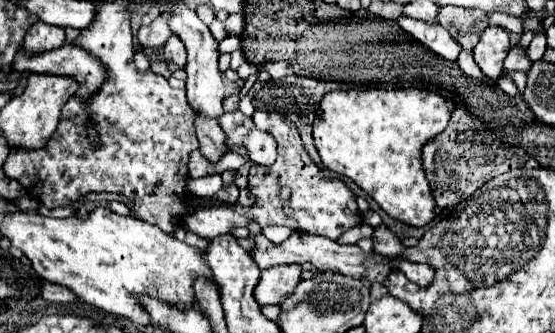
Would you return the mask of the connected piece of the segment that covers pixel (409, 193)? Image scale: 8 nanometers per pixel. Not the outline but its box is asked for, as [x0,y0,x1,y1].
[314,89,450,227]

